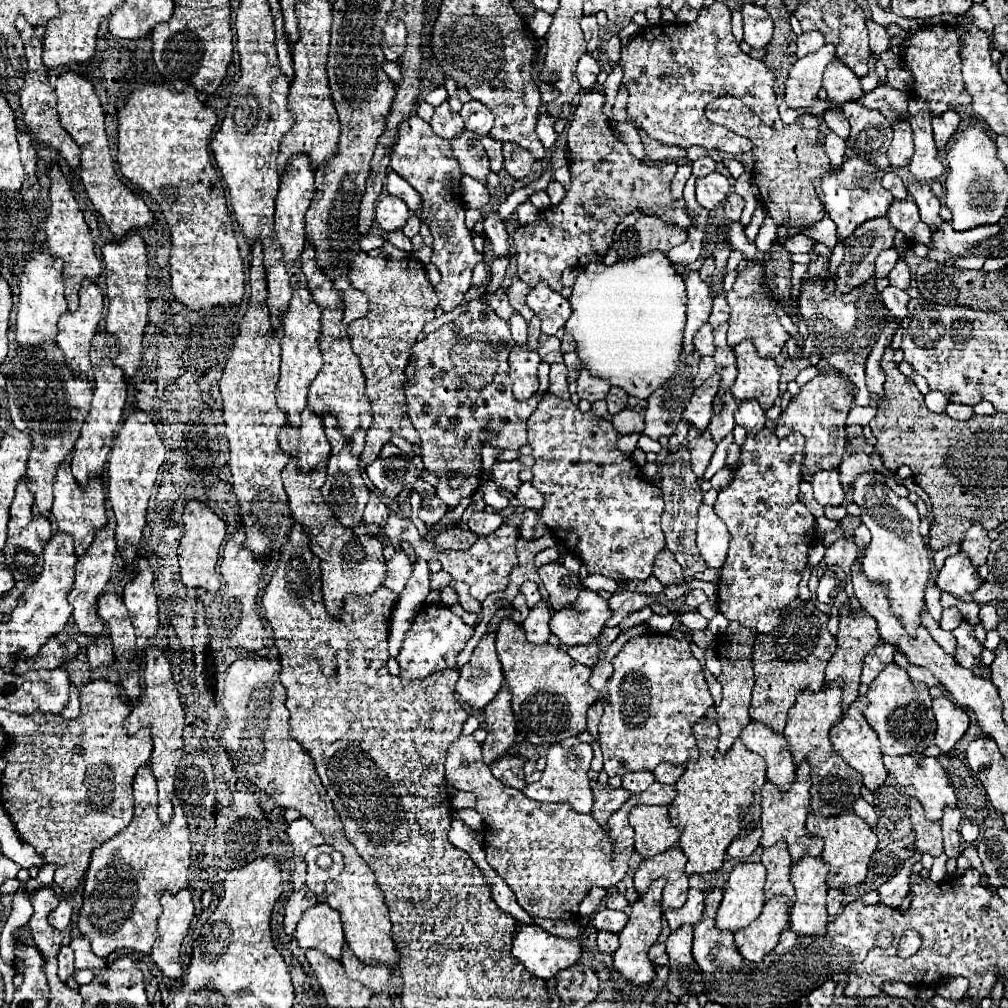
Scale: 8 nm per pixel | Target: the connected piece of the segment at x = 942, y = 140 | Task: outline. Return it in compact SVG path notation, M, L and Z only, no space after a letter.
M951 109L939 117L933 117L933 135L939 151L945 151L945 145L953 137L957 127L959 127L959 115Z

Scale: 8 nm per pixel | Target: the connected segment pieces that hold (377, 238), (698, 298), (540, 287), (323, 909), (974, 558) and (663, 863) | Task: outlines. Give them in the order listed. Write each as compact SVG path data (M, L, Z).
M365 235L361 239L361 251L371 251L371 249L379 249L383 245L383 237L381 235Z
M694 271L691 273L689 274L690 279L685 279L689 305L687 305L687 327L685 327L683 351L685 351L687 355L693 353L693 337L695 337L695 333L697 333L697 329L699 329L703 323L707 323L709 313L711 313L711 303L713 303L713 297L711 297L711 293L709 293L709 285L703 283L698 272Z
M539 281L527 295L527 305L541 319L541 331L545 335L555 335L571 315L569 301L559 293L551 291L545 281Z
M317 903L307 909L297 923L295 939L301 949L319 949L339 961L345 943L339 911L333 911L327 903Z
M973 525L965 533L965 539L961 543L961 553L969 555L973 567L981 567L987 561L989 545L991 545L991 539L987 537L987 531L983 529L983 525Z
M671 847L661 855L655 855L653 859L645 859L639 869L635 871L635 889L639 895L647 893L647 887L663 877L665 879L665 889L661 895L661 911L681 907L687 899L689 883L687 883L687 873L685 873L685 855L679 847Z

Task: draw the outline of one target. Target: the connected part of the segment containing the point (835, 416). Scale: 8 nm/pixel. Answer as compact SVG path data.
M821 371L809 383L801 387L801 393L791 399L787 409L779 415L775 435L787 437L787 433L801 433L805 437L805 455L801 475L813 475L819 469L837 469L845 453L845 419L855 401L853 383L849 377L837 371Z

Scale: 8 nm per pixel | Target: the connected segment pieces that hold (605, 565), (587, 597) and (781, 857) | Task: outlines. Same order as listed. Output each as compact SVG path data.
M545 393L535 413L527 421L527 433L529 445L533 447L531 457L535 459L535 465L531 467L531 485L545 499L539 521L553 531L569 553L587 565L589 573L601 573L611 579L627 581L649 577L655 557L665 547L665 533L661 531L663 497L659 487L647 483L641 467L637 467L615 447L619 433L615 431L613 423L605 421L603 417L595 417L591 411L581 413L571 401Z
M581 589L573 605L553 613L549 627L561 645L589 645L601 633L609 617L609 603L595 591Z
M775 843L771 849L761 851L761 863L767 869L767 883L765 883L765 899L785 895L789 899L789 907L795 901L795 891L789 881L791 857L787 853L787 845Z

